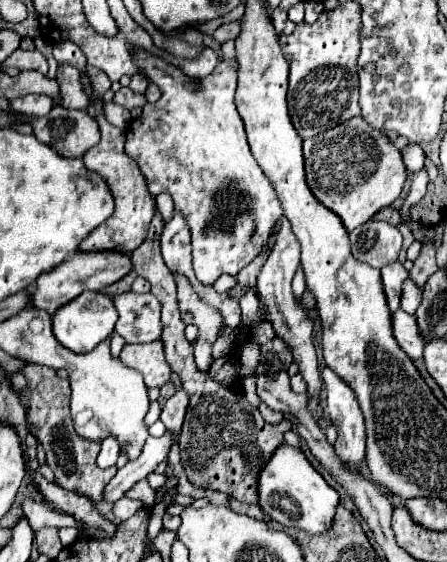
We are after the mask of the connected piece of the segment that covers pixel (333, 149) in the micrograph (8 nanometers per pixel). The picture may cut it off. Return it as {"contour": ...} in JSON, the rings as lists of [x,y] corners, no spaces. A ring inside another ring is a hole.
{"contour":[[[352,117],[318,137],[310,137],[302,147],[306,183],[312,195],[340,217],[346,231],[364,225],[374,213],[390,207],[406,181],[406,167],[400,151],[382,131],[368,129],[362,117]]]}

